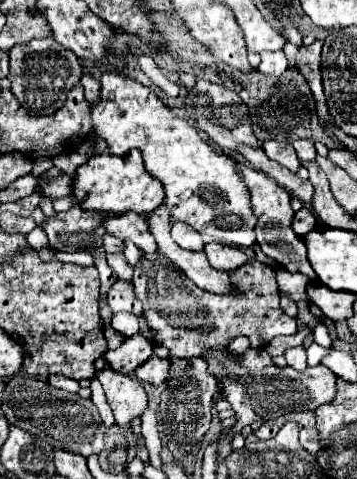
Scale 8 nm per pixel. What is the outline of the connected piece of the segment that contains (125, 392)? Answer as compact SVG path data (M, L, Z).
M111 368L97 372L97 378L103 384L105 396L111 404L117 424L121 426L121 430L125 432L125 438L129 440L129 460L133 460L135 436L131 430L131 418L143 414L143 410L147 408L147 394L145 394L139 380L135 380L127 374L115 372Z

